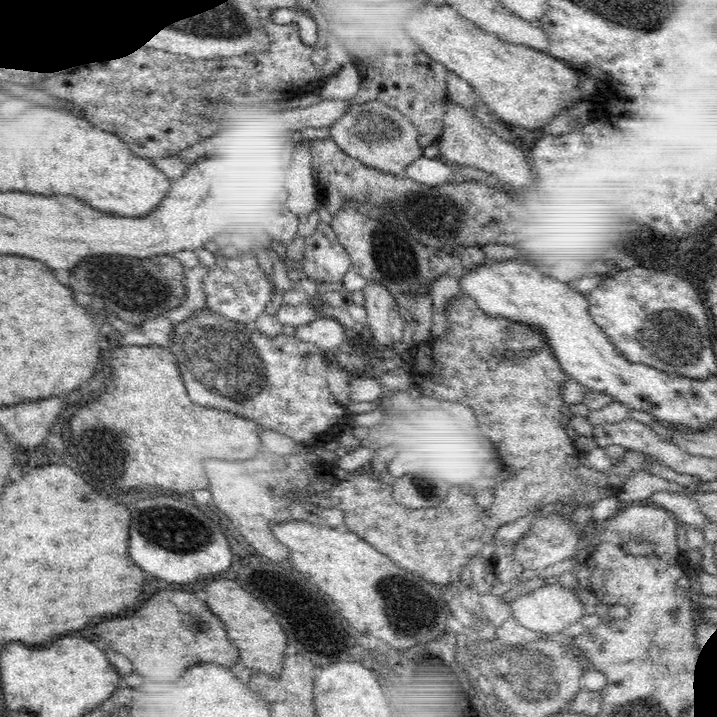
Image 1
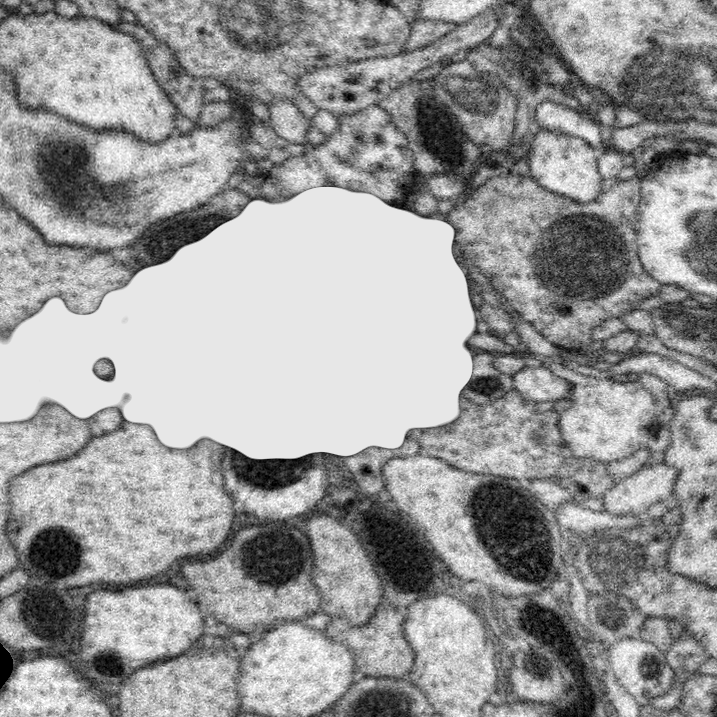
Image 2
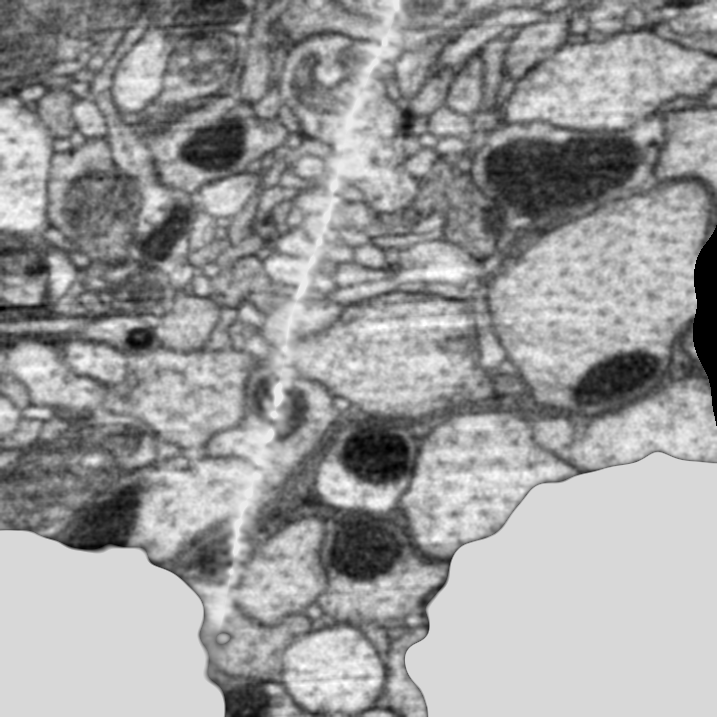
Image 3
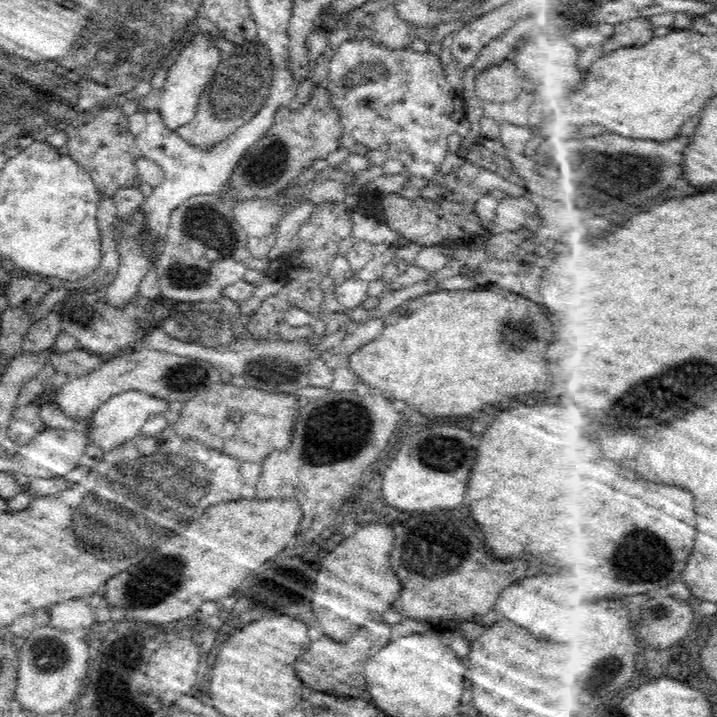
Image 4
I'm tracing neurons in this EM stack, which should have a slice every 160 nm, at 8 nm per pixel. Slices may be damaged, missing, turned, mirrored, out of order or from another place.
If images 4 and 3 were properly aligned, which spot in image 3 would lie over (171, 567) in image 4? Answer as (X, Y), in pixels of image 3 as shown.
(100, 530)

